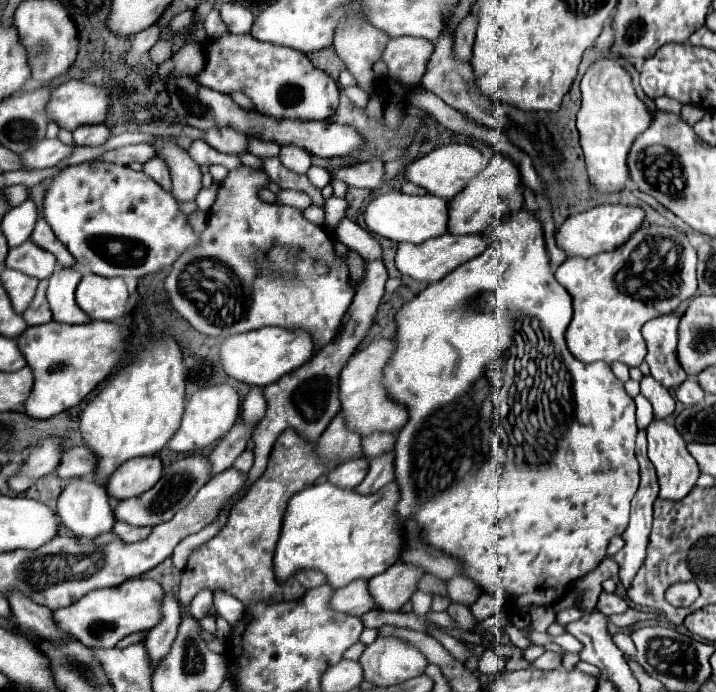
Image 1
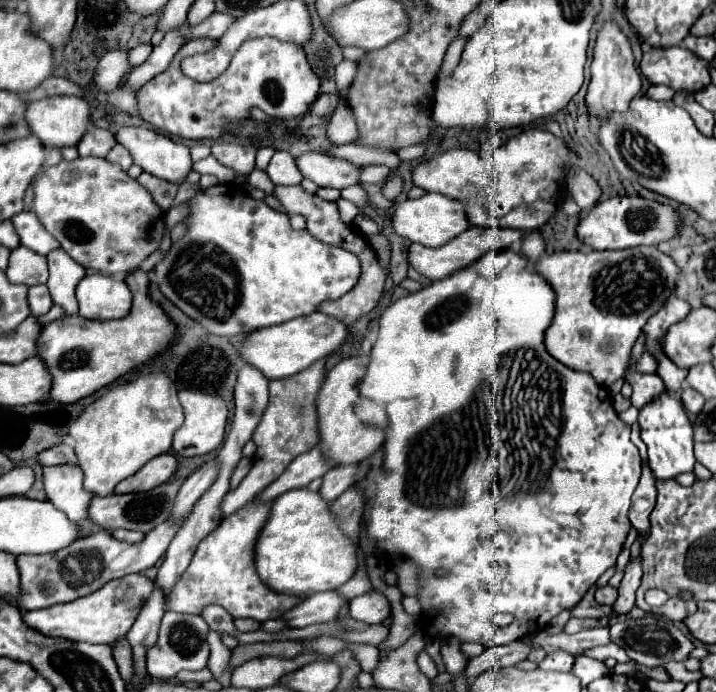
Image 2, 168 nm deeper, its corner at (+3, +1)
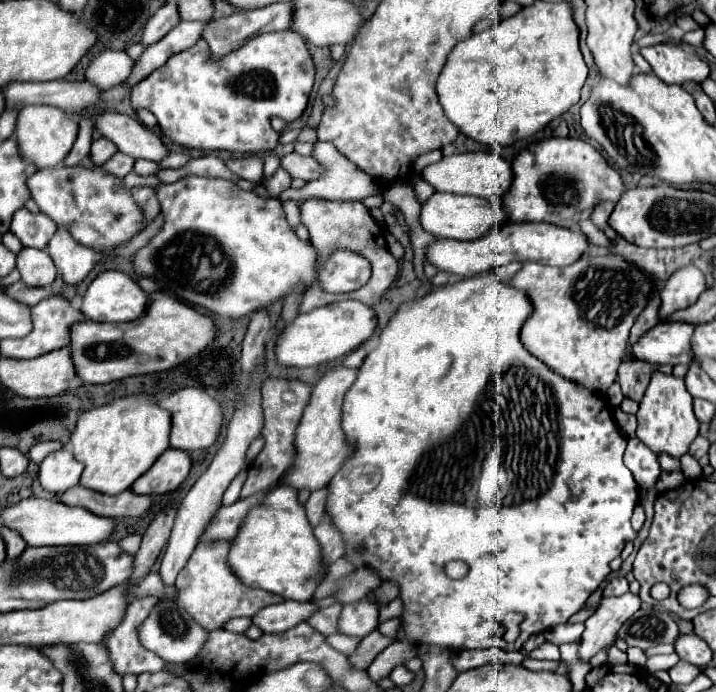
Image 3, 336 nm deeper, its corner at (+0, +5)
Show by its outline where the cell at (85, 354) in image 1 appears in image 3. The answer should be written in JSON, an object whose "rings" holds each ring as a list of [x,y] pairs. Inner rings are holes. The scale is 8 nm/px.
{"rings":[[[161,291],[149,295],[149,305],[139,321],[131,323],[95,323],[83,321],[71,327],[73,363],[83,383],[111,383],[133,375],[147,375],[173,369],[197,353],[205,351],[217,335],[211,317],[195,311],[187,303]]]}

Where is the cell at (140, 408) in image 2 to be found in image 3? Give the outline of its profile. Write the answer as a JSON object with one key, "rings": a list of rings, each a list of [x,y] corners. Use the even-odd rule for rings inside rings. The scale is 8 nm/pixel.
{"rings":[[[131,395],[123,399],[115,399],[109,405],[95,407],[83,413],[77,421],[77,427],[71,435],[71,451],[77,461],[85,465],[79,485],[117,495],[129,489],[135,479],[139,479],[157,457],[169,447],[167,443],[167,427],[171,427],[167,419],[167,411],[155,407],[155,399],[147,395]]]}

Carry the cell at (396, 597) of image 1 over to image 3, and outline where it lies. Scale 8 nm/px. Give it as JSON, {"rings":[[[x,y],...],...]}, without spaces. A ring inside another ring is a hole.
{"rings":[[[361,599],[357,603],[343,607],[337,629],[343,635],[363,639],[373,629],[377,629],[377,617],[379,617],[379,607],[371,607],[371,603],[367,603],[367,599]]]}

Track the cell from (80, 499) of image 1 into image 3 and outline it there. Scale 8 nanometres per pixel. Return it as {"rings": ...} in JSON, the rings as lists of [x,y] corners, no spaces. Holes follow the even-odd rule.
{"rings":[[[59,449],[47,455],[39,465],[39,481],[43,489],[59,495],[79,483],[81,471],[83,471],[83,465],[71,455],[71,451]]]}

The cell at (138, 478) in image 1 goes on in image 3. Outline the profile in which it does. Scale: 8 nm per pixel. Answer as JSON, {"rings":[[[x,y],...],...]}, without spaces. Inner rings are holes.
{"rings":[[[169,447],[153,467],[133,483],[137,495],[163,495],[175,491],[191,469],[191,457],[187,451],[175,451]]]}

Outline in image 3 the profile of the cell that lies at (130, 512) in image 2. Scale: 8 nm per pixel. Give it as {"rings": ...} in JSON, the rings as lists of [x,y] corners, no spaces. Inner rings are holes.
{"rings":[[[79,485],[67,489],[57,497],[57,501],[65,505],[79,505],[95,511],[95,515],[111,515],[111,519],[123,517],[139,517],[151,509],[153,499],[147,495],[135,495],[131,489],[119,495],[103,495],[91,489],[83,489]]]}

